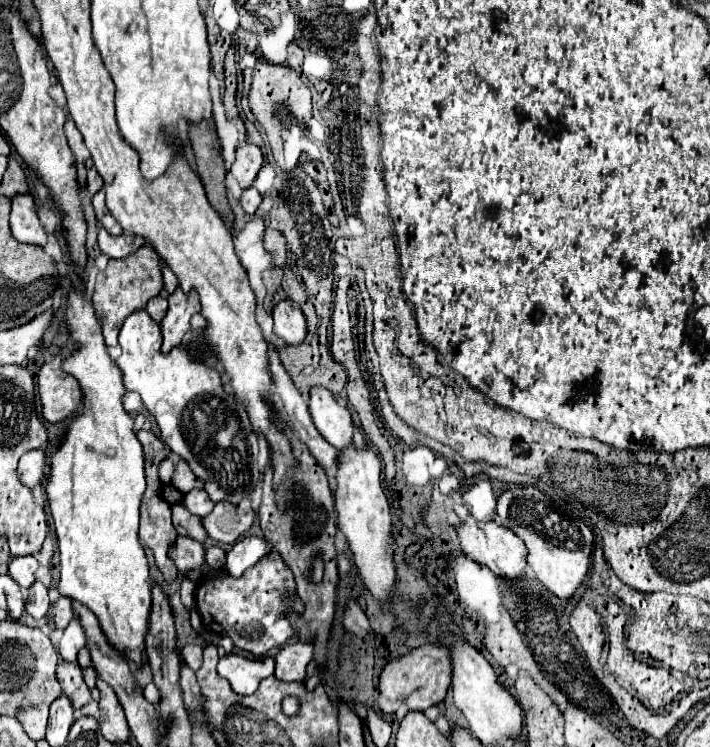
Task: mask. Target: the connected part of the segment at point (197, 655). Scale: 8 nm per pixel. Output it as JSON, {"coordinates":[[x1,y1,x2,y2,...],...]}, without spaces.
{"coordinates":[[187,644,181,650,181,656,187,660,187,666,201,666,201,662,203,662,203,648,199,644]]}

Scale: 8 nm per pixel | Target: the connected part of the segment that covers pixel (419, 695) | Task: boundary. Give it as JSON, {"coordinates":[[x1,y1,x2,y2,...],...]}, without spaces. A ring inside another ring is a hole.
{"coordinates":[[423,644,383,668,379,680,379,708,383,710,383,714,391,714,403,710,425,710,429,706,435,706,443,702,449,690,449,680,453,678,451,672,453,664,449,664,449,652,445,652,441,644]]}

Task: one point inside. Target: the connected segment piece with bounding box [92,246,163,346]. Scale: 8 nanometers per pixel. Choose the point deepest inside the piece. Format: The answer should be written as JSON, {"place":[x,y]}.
{"place":[126,284]}

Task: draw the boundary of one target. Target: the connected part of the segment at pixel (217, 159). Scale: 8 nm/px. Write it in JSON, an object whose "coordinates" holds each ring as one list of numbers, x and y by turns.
{"coordinates":[[195,124,189,126,189,140,191,140,191,150,195,154,195,164,197,164,197,174,205,186,207,198,213,204,213,208,221,214,225,222,231,224,233,214,227,204,225,196,225,184,223,184,223,164,221,164,221,154,219,154,219,142,213,124]]}

